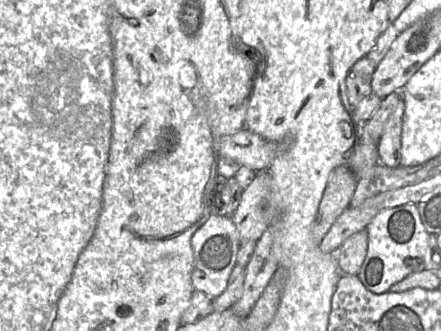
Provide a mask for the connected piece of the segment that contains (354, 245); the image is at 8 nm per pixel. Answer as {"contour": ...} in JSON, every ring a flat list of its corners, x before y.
{"contour":[[361,230,345,240,337,252,339,270,344,275,357,276,368,250,368,233]]}

